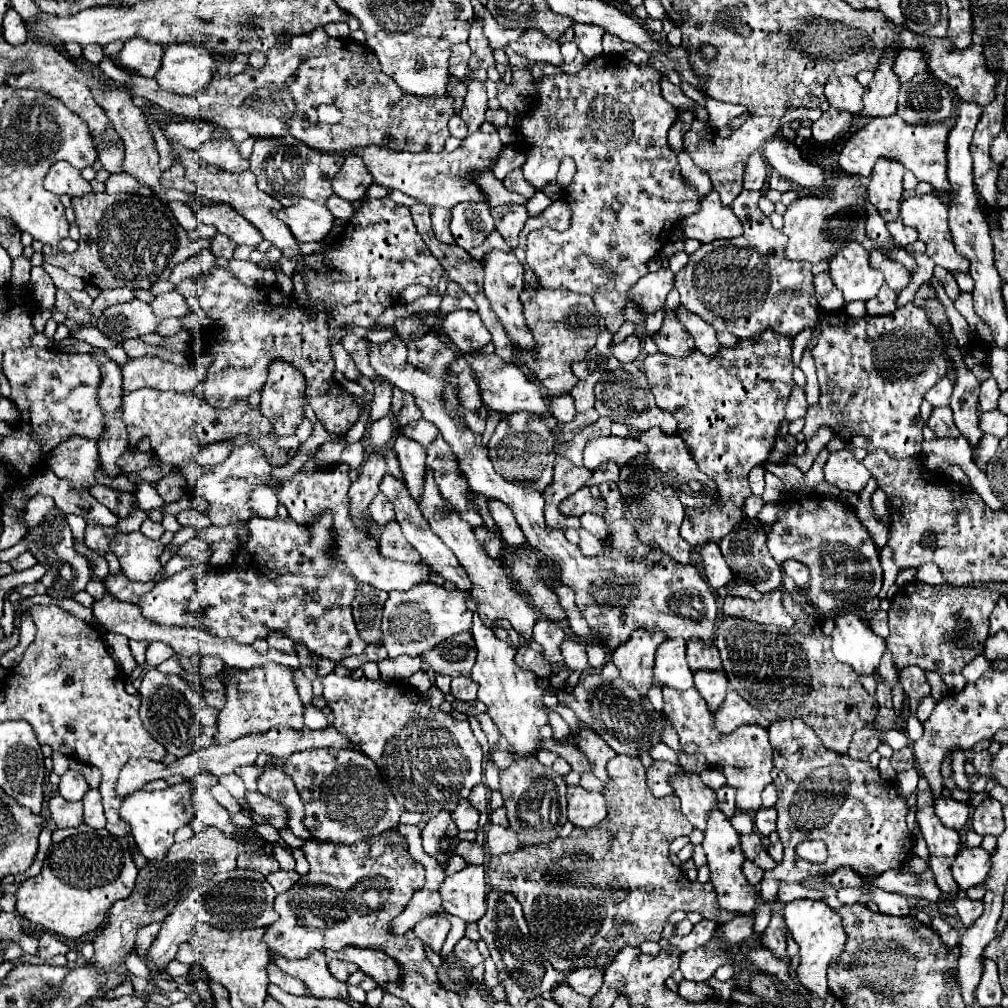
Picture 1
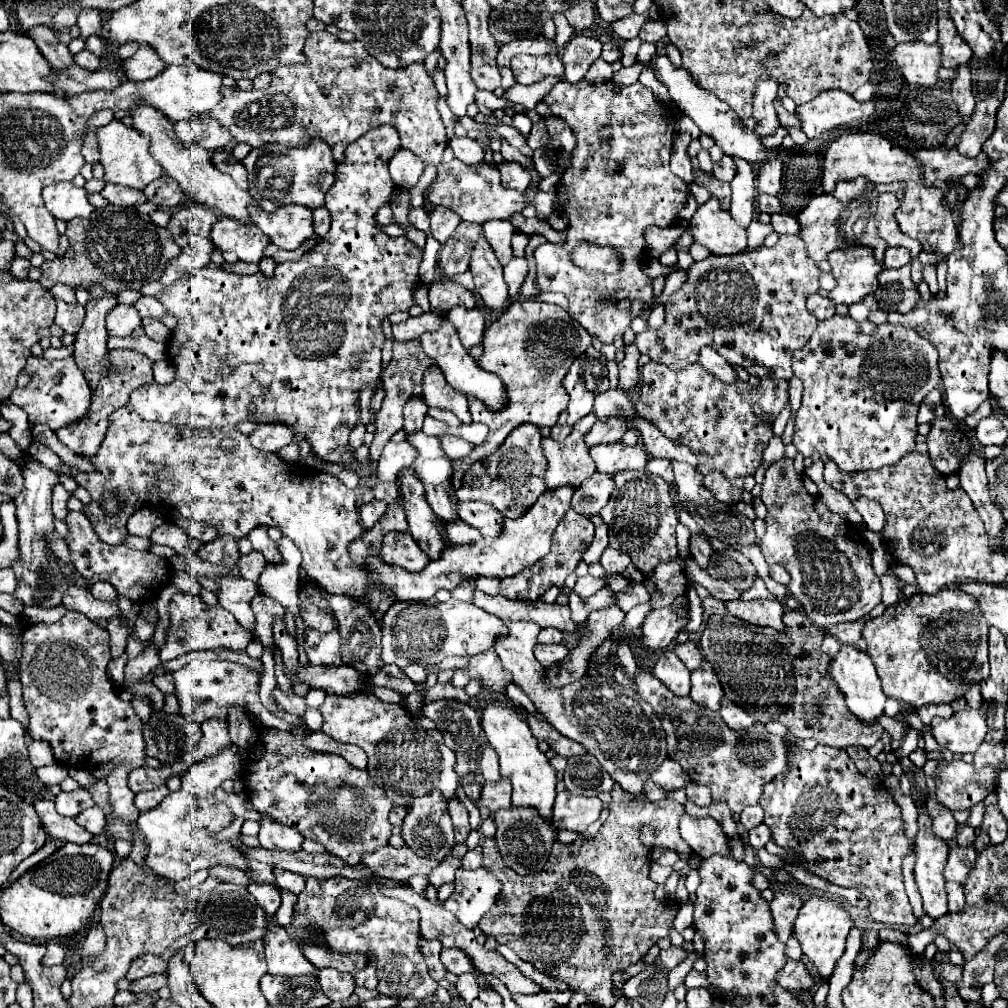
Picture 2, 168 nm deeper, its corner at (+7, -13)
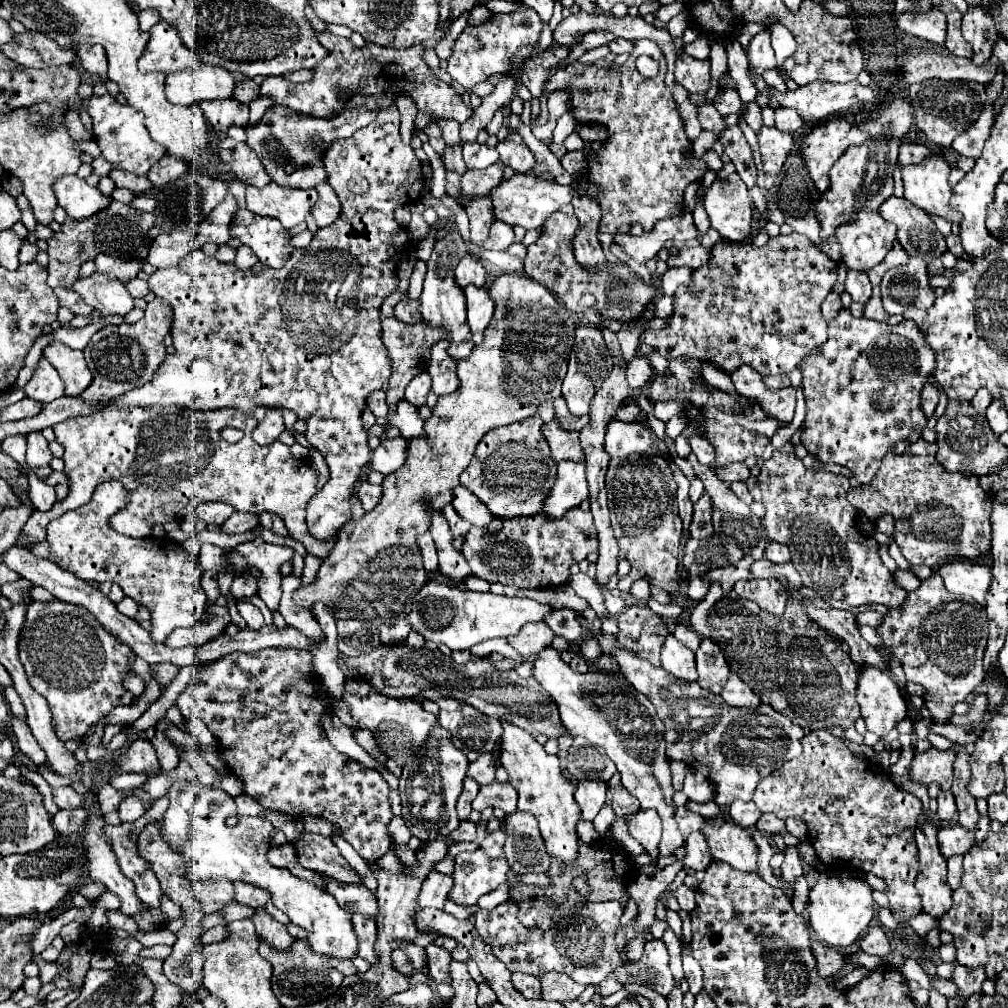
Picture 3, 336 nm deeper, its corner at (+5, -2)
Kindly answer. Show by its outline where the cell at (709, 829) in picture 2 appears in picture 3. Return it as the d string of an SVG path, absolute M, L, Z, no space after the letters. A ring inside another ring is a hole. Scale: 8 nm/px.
M706 819L702 833L706 835L708 847L716 861L728 863L738 871L758 871L758 847L740 825L734 825L730 821L726 821L724 825L714 825L712 819Z

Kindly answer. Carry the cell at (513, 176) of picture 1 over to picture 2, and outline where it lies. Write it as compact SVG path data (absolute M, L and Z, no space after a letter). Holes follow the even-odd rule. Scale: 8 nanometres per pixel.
M506 162L500 166L500 176L504 188L524 192L530 186L530 174L518 162Z

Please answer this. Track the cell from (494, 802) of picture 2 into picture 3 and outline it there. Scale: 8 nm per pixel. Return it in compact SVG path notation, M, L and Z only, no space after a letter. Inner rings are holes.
M490 783L490 785L484 785L480 787L474 803L472 803L472 809L474 811L482 811L486 807L500 807L504 813L514 813L516 811L516 799L518 799L518 793L512 785L502 785L502 783Z

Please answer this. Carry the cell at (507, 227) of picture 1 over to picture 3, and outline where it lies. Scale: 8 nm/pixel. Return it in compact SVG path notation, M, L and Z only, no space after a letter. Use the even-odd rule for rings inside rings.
M496 221L490 229L488 239L482 243L482 247L490 249L490 251L506 251L512 243L514 243L512 227L506 225L504 221Z

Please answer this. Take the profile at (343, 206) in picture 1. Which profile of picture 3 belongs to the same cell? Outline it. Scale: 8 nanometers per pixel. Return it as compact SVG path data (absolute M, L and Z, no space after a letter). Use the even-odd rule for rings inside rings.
M318 185L316 191L318 191L318 203L314 205L312 215L318 227L328 227L340 215L340 201L334 189L330 189L330 185Z

